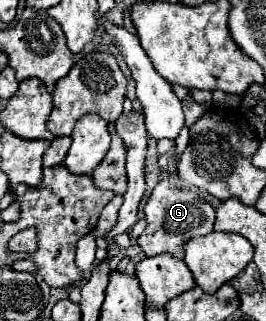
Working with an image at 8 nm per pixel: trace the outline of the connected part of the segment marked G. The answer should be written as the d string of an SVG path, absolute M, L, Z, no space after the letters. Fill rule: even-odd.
M163 180L153 188L153 192L145 204L145 220L147 220L147 228L137 238L137 244L141 246L141 250L147 256L157 256L157 254L169 252L175 258L183 258L183 244L187 240L213 232L215 208L205 198L201 198L197 192L175 188L167 180Z

